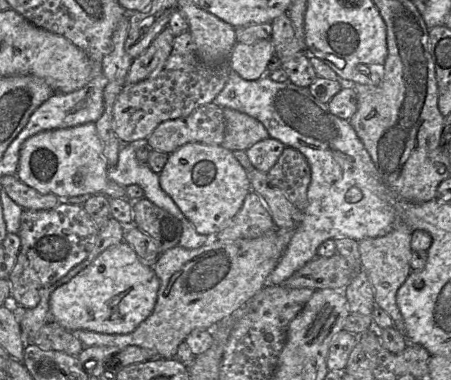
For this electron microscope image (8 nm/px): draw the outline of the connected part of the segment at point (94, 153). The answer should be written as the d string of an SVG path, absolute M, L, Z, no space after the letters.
M94 122L42 131L28 138L21 147L16 175L23 183L42 194L58 197L101 194L110 199L129 200L126 187L108 178L108 165Z

